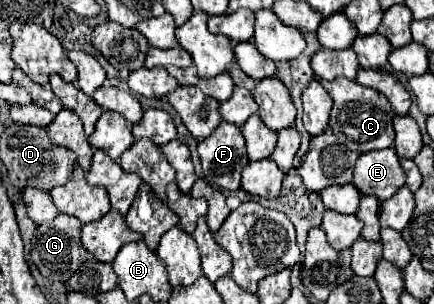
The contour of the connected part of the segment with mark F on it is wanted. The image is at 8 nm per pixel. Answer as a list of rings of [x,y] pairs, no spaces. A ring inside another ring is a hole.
[[[220,122],[220,126],[198,144],[198,154],[210,186],[224,190],[240,188],[240,176],[248,164],[248,156],[238,126]]]

